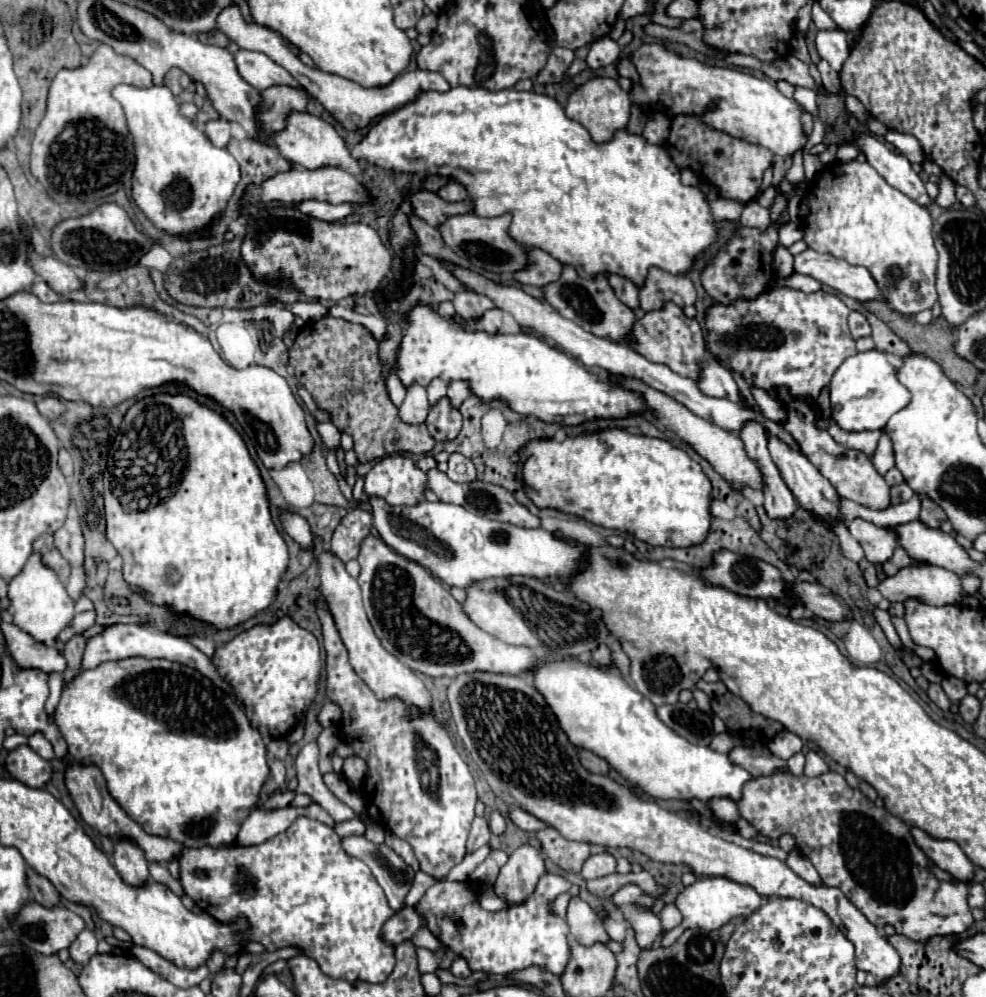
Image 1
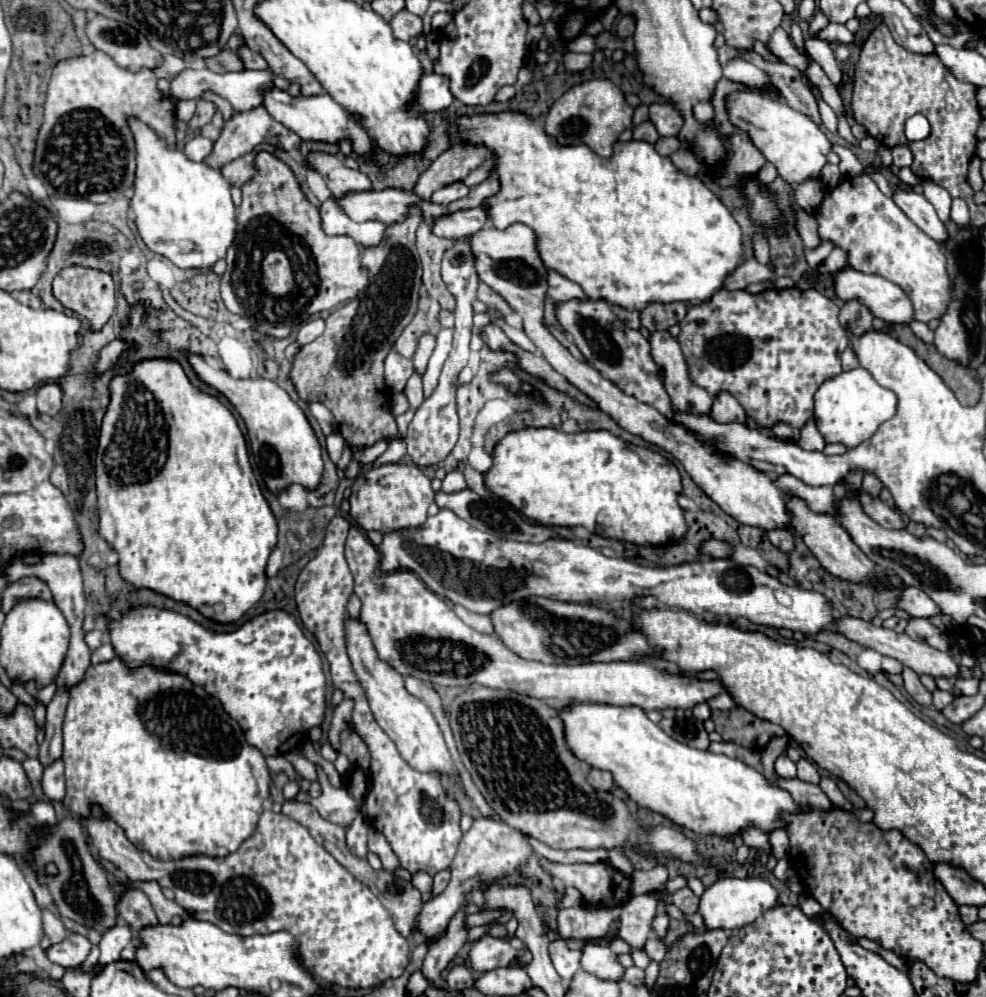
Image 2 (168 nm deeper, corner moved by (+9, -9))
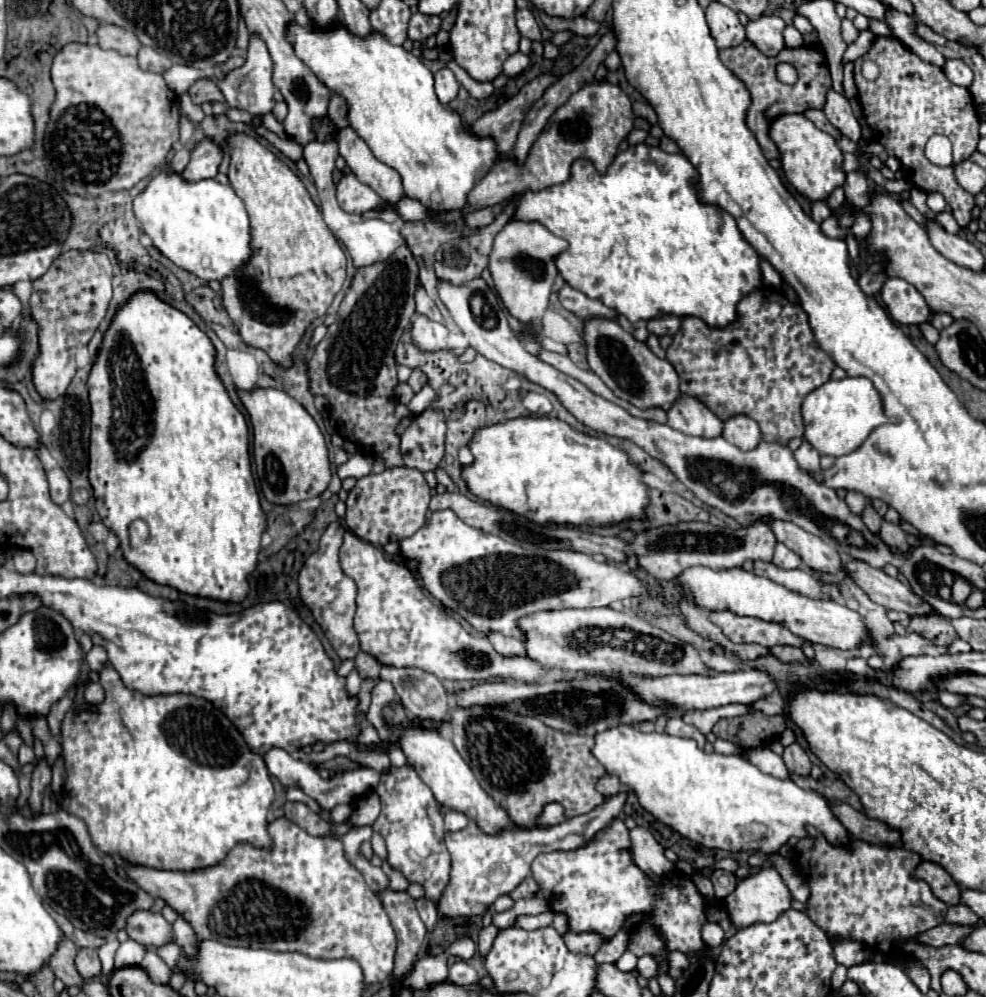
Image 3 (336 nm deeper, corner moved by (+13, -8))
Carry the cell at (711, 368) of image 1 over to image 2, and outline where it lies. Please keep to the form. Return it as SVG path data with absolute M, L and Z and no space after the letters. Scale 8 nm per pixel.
M719 392L711 406L711 418L719 422L745 422L745 410L729 392Z

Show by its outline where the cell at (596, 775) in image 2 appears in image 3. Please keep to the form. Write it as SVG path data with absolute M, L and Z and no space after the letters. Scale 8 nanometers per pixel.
M605 775L597 783L597 791L603 793L605 797L613 797L613 795L617 795L621 791L621 783L619 783L619 779L615 775Z

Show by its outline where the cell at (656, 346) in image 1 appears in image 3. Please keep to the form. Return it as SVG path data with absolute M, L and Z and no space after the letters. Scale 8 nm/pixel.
M681 395L679 401L667 411L667 425L683 431L685 435L699 435L699 437L721 437L723 435L723 421L713 415L699 399Z

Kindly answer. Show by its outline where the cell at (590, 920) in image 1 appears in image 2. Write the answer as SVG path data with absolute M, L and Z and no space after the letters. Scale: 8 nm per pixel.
M583 938L581 948L581 968L585 972L591 972L603 980L621 980L623 978L623 966L617 960L617 954L609 946L593 944L591 938Z

